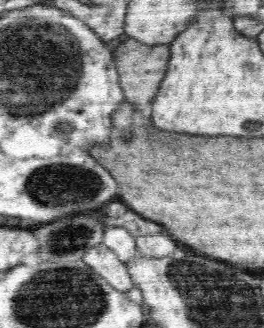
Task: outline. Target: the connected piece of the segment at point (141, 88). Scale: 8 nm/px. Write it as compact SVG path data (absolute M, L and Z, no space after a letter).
M132 37L125 40L114 52L114 60L116 60L116 69L118 69L119 84L124 91L124 96L128 102L136 104L138 110L144 110L150 100L156 98L158 88L164 80L166 74L166 66L170 60L170 46L146 46Z

